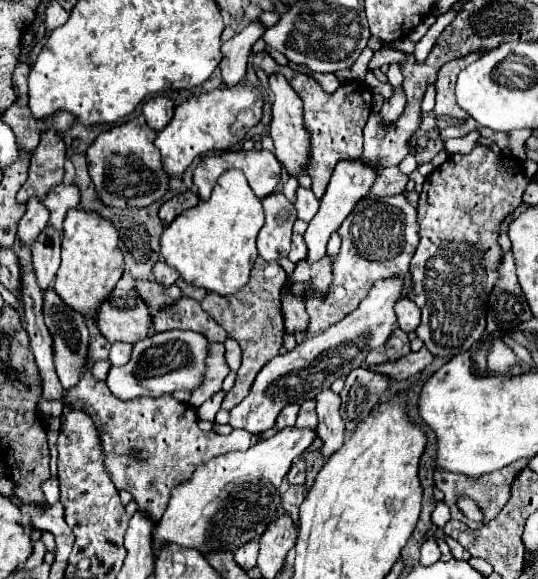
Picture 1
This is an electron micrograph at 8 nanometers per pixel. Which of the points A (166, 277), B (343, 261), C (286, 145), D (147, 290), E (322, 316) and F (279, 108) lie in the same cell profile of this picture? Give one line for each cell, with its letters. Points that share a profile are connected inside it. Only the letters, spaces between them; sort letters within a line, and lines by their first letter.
A
B E
C F
D

